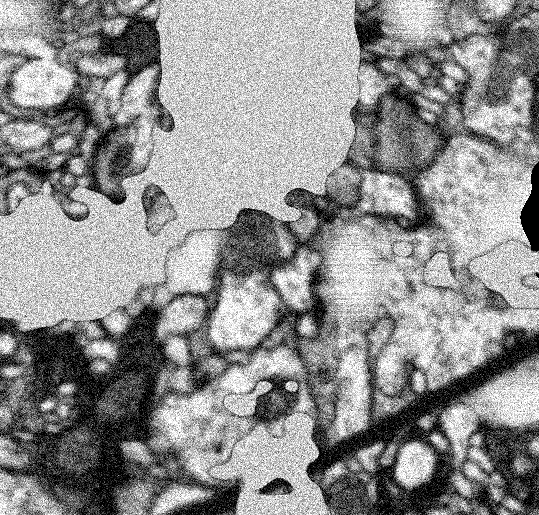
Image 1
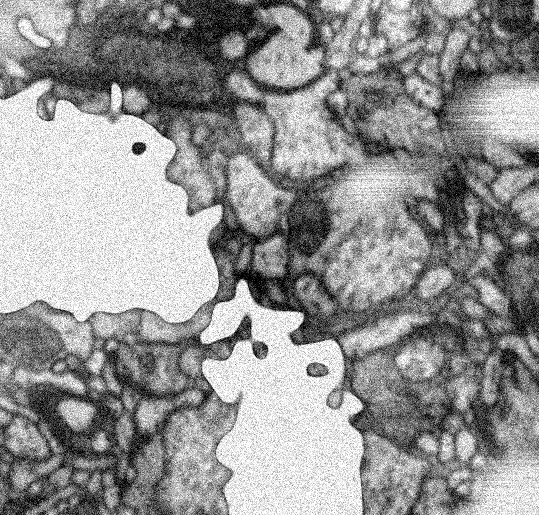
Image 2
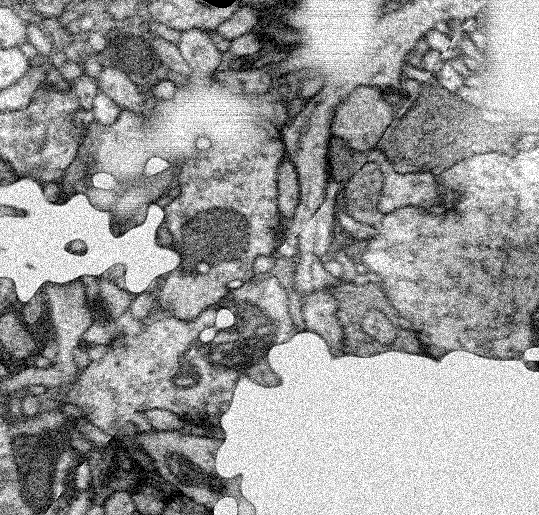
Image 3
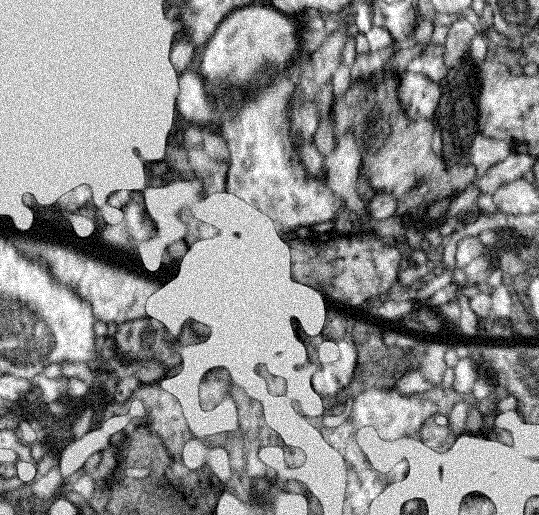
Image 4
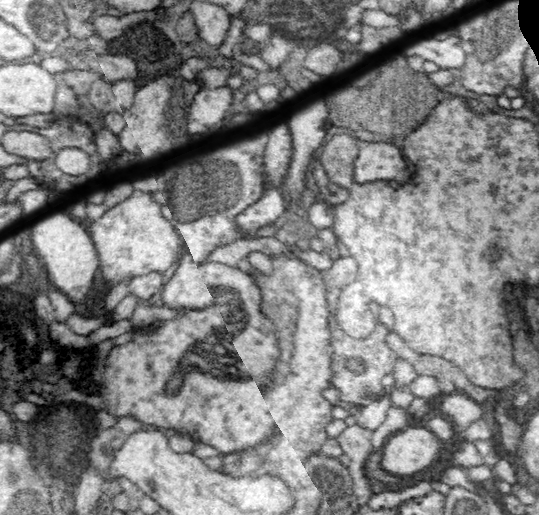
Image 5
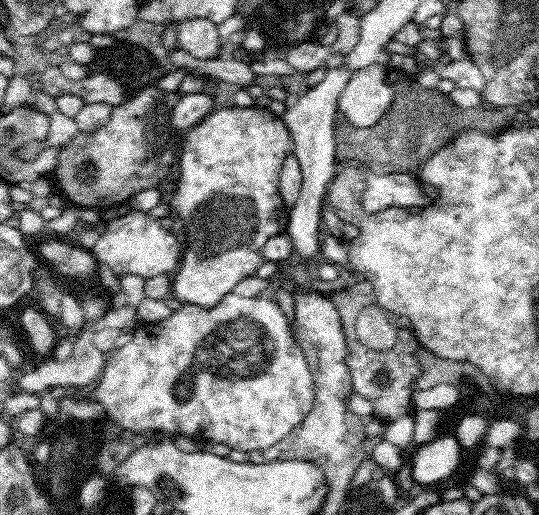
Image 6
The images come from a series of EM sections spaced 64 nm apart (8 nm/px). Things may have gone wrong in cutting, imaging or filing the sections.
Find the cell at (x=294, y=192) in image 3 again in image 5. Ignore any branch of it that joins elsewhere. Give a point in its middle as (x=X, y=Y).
(x=278, y=155)

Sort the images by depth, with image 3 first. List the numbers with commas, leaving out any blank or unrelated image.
3, 6, 5, 1, 2, 4

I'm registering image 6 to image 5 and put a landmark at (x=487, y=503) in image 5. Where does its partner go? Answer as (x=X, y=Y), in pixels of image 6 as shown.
(x=513, y=502)

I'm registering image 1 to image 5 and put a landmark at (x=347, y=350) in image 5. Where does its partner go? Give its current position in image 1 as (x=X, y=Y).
(x=382, y=410)

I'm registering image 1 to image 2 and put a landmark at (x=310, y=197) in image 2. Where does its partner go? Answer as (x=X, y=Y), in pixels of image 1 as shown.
(x=225, y=243)

